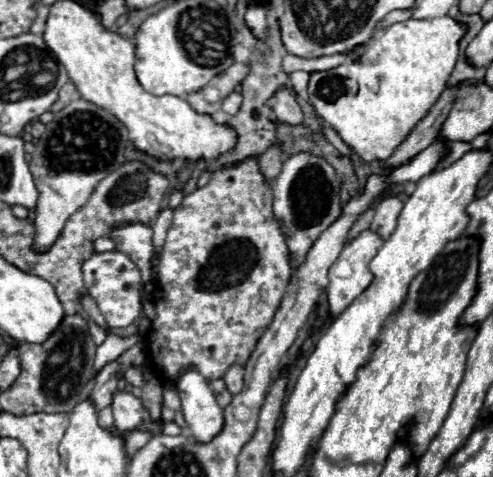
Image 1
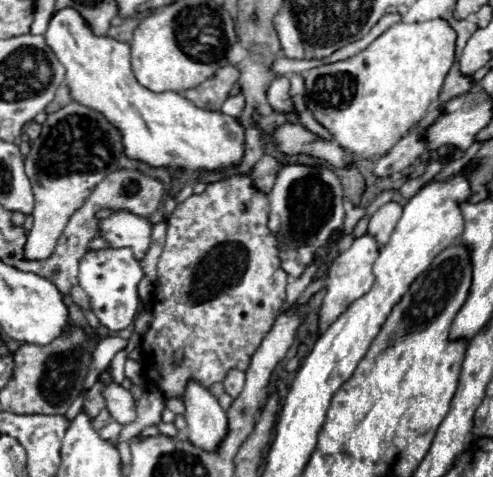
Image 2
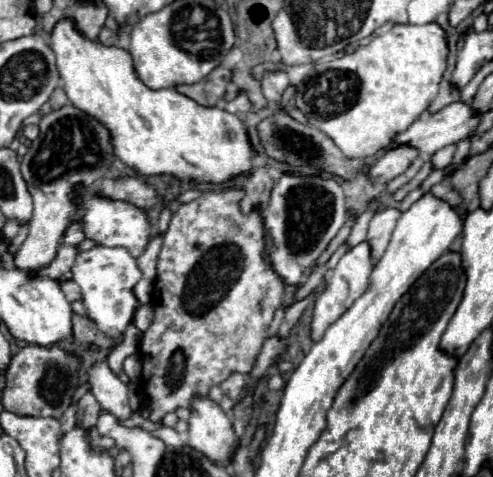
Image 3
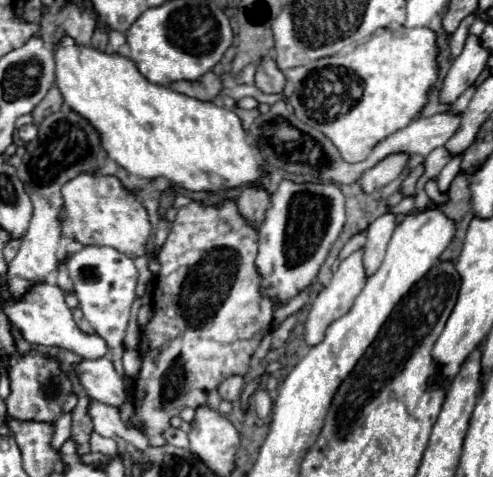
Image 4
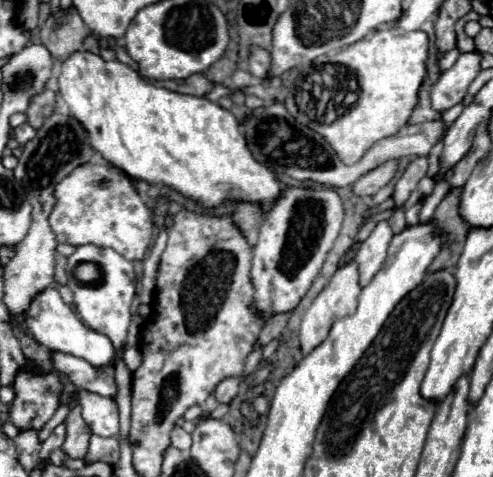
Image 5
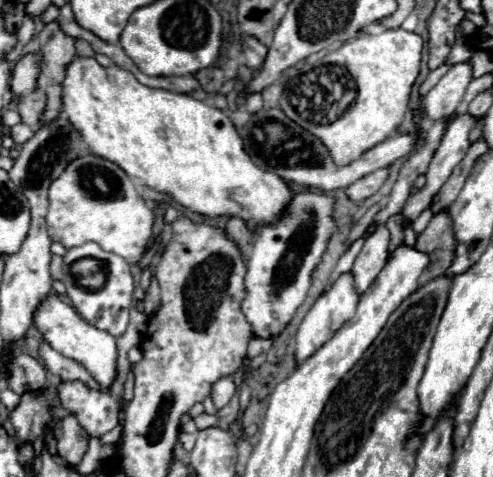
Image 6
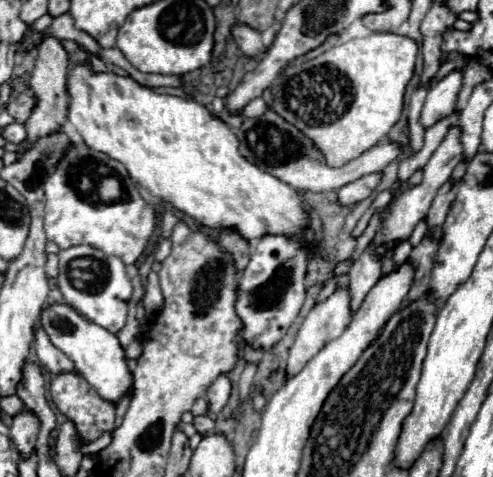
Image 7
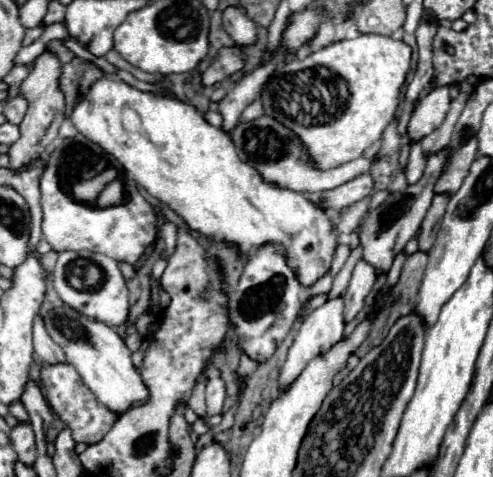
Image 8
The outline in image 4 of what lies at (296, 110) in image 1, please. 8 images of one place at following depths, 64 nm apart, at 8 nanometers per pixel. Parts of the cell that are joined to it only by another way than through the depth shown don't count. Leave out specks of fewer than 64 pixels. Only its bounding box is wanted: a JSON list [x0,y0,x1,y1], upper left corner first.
[256,58,286,94]

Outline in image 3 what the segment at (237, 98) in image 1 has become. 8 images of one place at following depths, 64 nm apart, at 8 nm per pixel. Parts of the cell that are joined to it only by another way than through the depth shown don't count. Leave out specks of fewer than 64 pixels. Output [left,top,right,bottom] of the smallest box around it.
[224,92,250,114]

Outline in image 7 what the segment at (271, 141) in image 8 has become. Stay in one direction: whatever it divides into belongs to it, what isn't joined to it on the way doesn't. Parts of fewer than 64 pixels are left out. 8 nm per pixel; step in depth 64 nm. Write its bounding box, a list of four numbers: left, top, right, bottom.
[236,110,404,192]

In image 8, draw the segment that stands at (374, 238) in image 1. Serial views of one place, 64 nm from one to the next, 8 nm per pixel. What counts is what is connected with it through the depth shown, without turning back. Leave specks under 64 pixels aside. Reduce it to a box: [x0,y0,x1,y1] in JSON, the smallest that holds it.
[278,296,346,390]

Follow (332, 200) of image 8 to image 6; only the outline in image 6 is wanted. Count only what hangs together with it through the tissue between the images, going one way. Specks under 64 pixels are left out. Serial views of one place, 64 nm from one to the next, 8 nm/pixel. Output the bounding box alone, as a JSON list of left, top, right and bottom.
[346,168,390,202]

